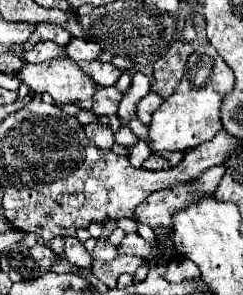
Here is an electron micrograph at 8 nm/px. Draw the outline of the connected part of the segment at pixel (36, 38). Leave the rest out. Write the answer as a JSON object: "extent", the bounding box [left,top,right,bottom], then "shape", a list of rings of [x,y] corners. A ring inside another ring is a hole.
{"extent":[25,24,71,50],"shape":[[[37,24],[37,28],[33,30],[31,38],[25,42],[25,50],[29,50],[33,44],[43,42],[43,40],[51,40],[51,42],[55,42],[59,46],[65,46],[65,44],[69,44],[71,36],[69,36],[69,32],[65,32],[57,24]]]}

